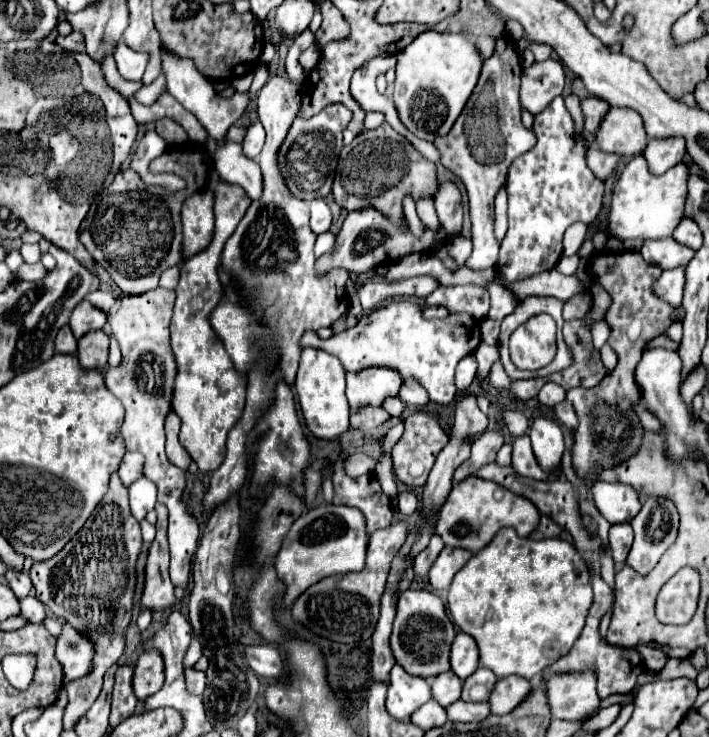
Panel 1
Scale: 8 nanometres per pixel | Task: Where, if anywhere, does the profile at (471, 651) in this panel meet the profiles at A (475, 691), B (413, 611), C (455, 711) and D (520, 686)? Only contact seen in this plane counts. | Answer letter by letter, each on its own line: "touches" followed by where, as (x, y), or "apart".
A: touches (471, 673)
B: touches (450, 648)
C: apart
D: apart

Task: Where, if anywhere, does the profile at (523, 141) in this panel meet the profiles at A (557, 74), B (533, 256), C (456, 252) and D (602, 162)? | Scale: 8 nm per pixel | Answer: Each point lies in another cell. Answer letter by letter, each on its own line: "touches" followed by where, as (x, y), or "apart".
A: touches (520, 88)
B: touches (521, 154)
C: touches (471, 250)
D: apart

